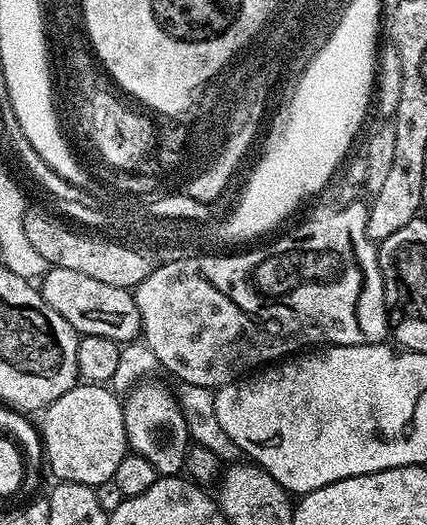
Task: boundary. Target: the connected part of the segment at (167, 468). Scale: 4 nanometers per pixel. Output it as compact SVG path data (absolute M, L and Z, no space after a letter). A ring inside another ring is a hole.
M144 380L132 388L123 402L127 444L132 454L145 456L160 476L175 476L184 469L188 449L193 439L187 431L187 421L179 406L179 399L163 386L150 386Z

